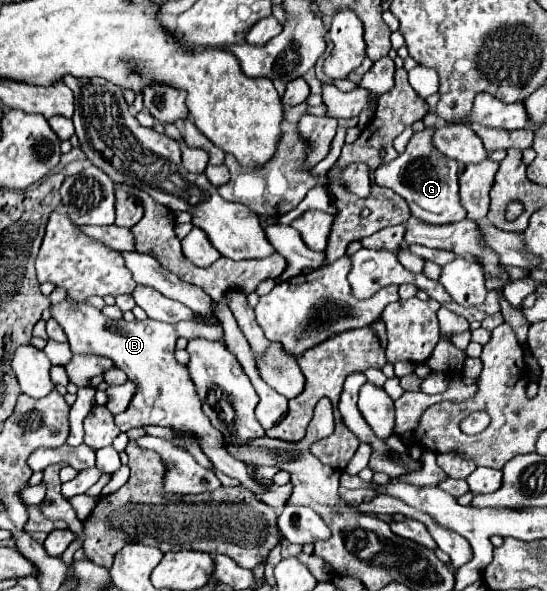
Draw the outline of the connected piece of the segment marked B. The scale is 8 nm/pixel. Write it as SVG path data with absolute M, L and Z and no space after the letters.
M67 301L59 305L51 305L53 319L63 327L65 335L69 337L69 345L73 355L97 355L97 357L107 357L119 367L121 371L127 373L127 377L137 385L135 397L131 405L127 407L125 413L115 415L115 423L121 431L129 431L133 427L143 427L143 425L161 425L161 427L175 427L183 431L191 431L199 437L199 447L205 451L205 455L213 461L215 469L237 479L243 487L247 487L253 493L265 493L269 491L267 487L261 487L249 471L247 465L231 457L223 449L221 433L209 423L209 419L201 411L201 401L195 393L195 385L189 377L189 371L185 365L177 363L174 352L176 342L179 337L207 337L209 340L223 340L223 327L221 325L199 325L193 321L179 321L179 323L161 323L153 319L145 321L131 321L127 323L125 319L121 321L111 321L107 319L99 309L81 303L79 307L69 305Z

